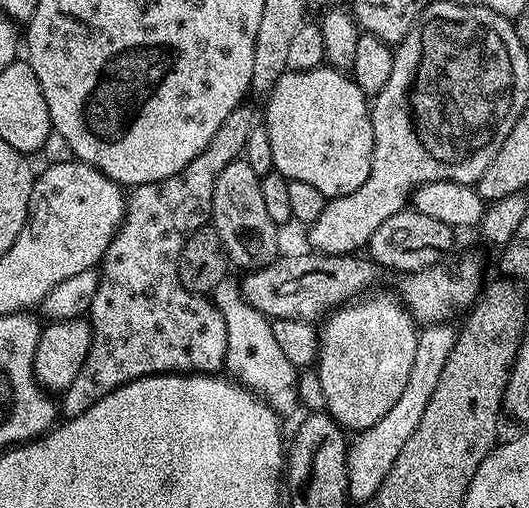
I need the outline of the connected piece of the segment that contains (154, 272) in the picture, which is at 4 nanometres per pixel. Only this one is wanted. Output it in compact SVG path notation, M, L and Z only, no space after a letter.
M248 104L238 106L227 120L223 120L223 124L219 124L219 132L211 136L207 148L203 148L187 168L175 172L175 176L167 176L167 180L134 186L128 191L125 219L99 263L97 291L89 301L87 317L93 328L93 339L87 360L83 360L79 376L71 380L59 398L59 410L66 419L87 412L87 408L94 406L103 396L134 382L136 378L146 378L149 374L217 374L225 366L227 325L223 316L206 295L183 288L177 261L186 240L210 221L215 180L227 164L238 161L246 153L254 125L252 108Z

